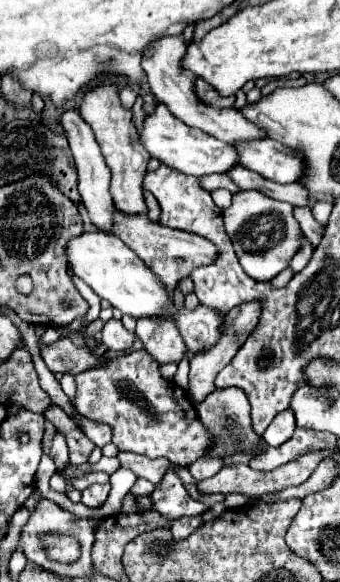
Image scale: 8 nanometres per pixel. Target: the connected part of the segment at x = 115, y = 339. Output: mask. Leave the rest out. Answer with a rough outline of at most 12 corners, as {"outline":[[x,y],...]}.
{"outline":[[111,318],[101,330],[101,344],[115,352],[131,348],[135,334]]}

